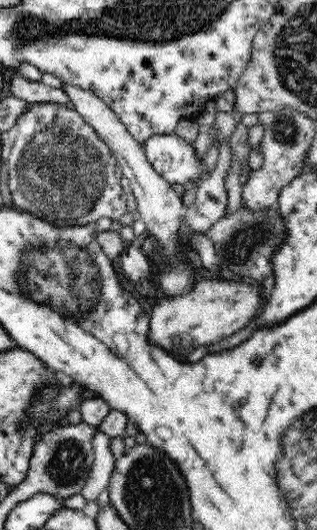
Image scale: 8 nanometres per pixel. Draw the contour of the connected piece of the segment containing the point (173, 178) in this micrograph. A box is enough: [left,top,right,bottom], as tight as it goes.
[143,132,209,186]

